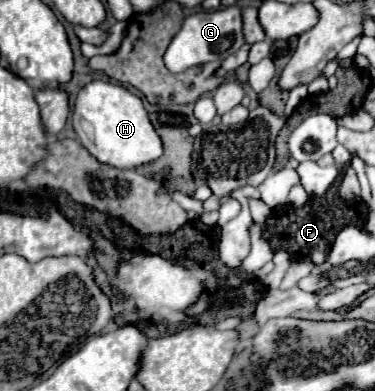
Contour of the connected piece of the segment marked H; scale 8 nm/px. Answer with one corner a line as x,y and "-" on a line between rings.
91,80
89,84
85,84
75,100
73,130
77,132
79,142
99,162
115,168
135,168
153,162
163,154
161,138
153,130
141,98
131,94
121,84
103,80

